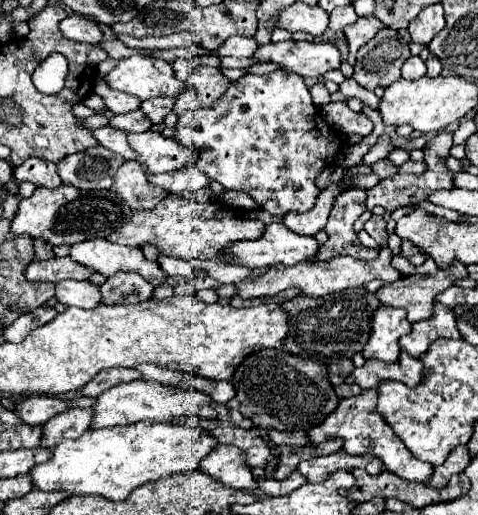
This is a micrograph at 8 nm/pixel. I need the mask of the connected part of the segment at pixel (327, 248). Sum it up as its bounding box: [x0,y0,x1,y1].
[312,189,378,261]

